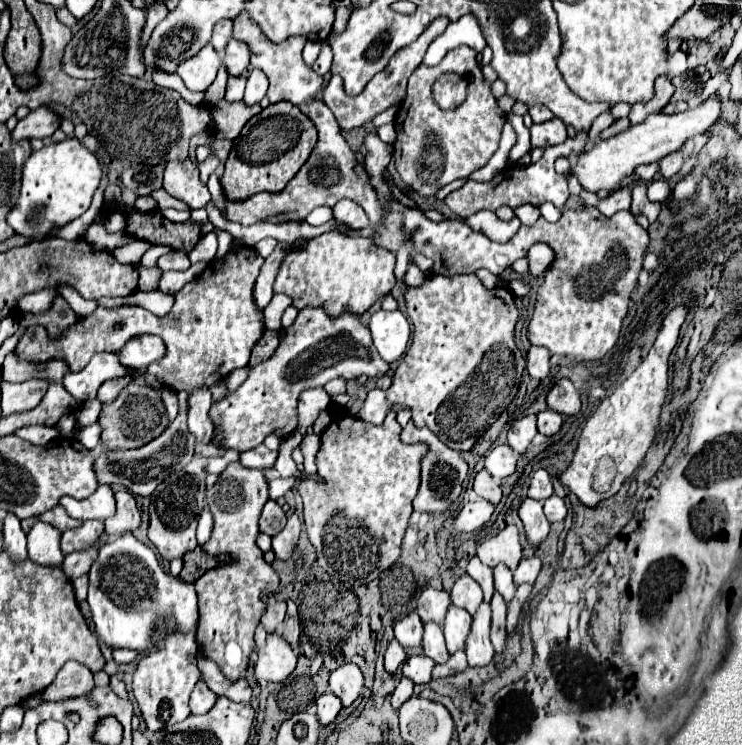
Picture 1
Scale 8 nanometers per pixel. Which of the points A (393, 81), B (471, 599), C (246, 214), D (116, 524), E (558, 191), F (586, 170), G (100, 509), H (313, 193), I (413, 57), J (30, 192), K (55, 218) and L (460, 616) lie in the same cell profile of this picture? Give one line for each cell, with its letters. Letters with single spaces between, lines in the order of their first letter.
A I
B
C H
D
E
F
G
J K
L

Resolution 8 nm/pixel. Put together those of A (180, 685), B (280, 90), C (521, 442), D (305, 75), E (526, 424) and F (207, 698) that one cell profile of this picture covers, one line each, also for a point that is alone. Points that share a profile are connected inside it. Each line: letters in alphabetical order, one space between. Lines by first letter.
A
B D
C E
F

